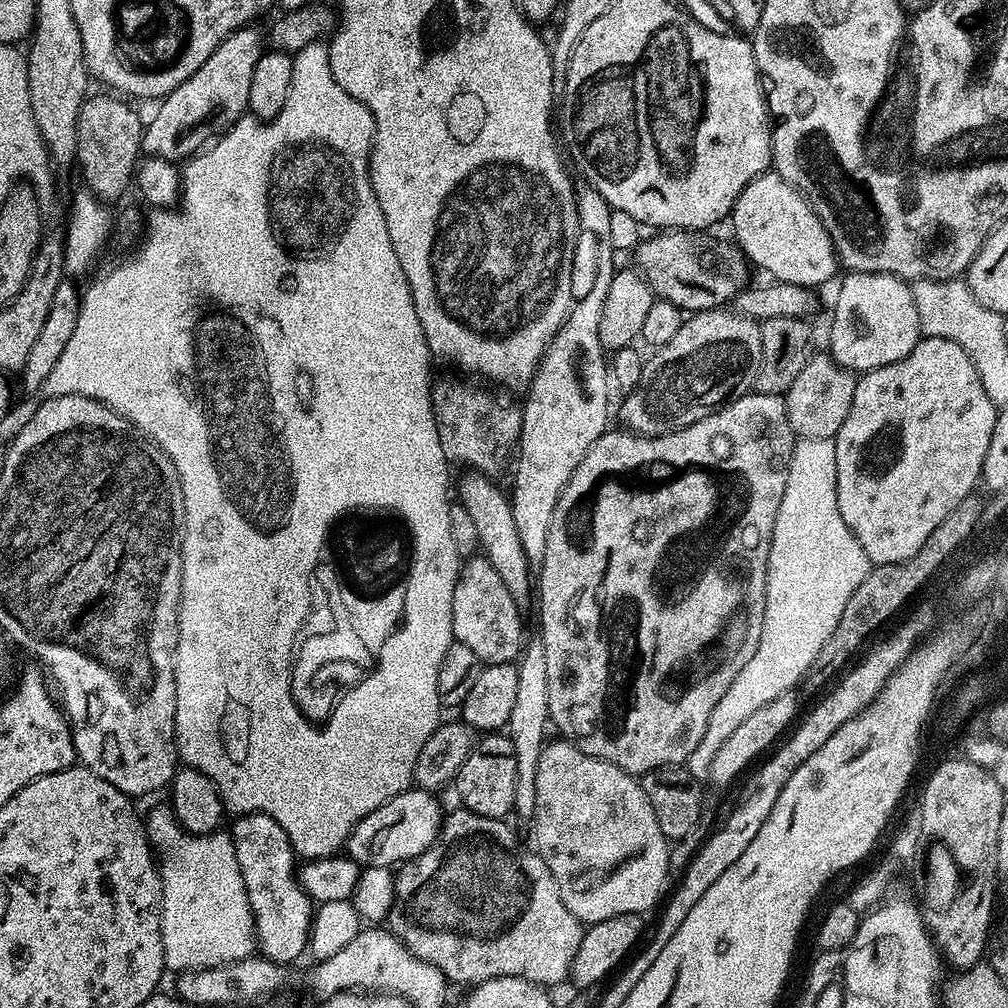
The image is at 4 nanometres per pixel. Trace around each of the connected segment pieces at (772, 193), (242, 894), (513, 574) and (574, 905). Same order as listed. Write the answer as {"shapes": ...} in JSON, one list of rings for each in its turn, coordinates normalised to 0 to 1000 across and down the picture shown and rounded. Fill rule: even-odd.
{"shapes":[[[[769,169],[757,171],[736,188],[726,206],[725,222],[734,249],[749,265],[751,262],[763,270],[767,279],[811,284],[819,281],[831,267],[829,246],[819,224],[815,224],[802,197]]],[[[167,800],[155,802],[145,810],[145,824],[150,840],[163,848],[159,922],[164,957],[178,966],[251,947],[252,911],[229,828],[192,829],[179,820]]],[[[460,470],[454,480],[455,499],[463,506],[472,523],[475,543],[482,555],[494,566],[494,571],[501,578],[506,591],[510,593],[515,604],[521,604],[526,595],[526,566],[525,560],[518,545],[514,522],[511,521],[508,499],[503,492],[491,481],[492,478],[479,470]]],[[[552,732],[552,735],[541,737],[538,748],[534,752],[532,761],[532,771],[530,772],[530,784],[532,785],[532,803],[528,805],[526,816],[528,816],[528,829],[532,832],[530,836],[531,844],[536,846],[546,867],[550,867],[550,875],[554,879],[554,887],[558,887],[558,895],[562,895],[562,903],[569,907],[576,917],[582,919],[601,915],[601,911],[609,911],[613,907],[629,907],[634,905],[642,907],[651,896],[660,888],[659,876],[663,873],[663,840],[665,834],[662,829],[657,827],[653,819],[653,812],[649,812],[649,800],[645,800],[645,792],[641,792],[638,777],[626,766],[619,766],[613,760],[609,760],[600,754],[594,754],[588,750],[586,745],[577,743],[570,737],[564,736],[560,732]]]]}

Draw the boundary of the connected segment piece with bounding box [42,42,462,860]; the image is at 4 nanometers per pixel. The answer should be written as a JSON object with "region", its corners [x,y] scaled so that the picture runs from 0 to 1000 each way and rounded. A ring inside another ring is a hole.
{"region":[[[314,42],[293,53],[288,93],[277,113],[269,121],[244,113],[205,150],[189,156],[181,167],[177,205],[148,209],[139,247],[128,258],[97,275],[87,287],[82,287],[75,325],[42,386],[48,395],[84,393],[105,402],[173,458],[183,495],[179,616],[173,661],[177,750],[187,757],[184,759],[188,763],[209,772],[227,807],[268,808],[289,831],[290,844],[302,853],[334,848],[344,838],[345,829],[355,814],[387,792],[405,785],[410,777],[413,749],[423,740],[423,732],[438,717],[435,661],[438,661],[442,645],[450,638],[448,598],[458,559],[447,536],[446,457],[440,453],[431,419],[430,382],[425,381],[425,340],[365,172],[372,132],[369,110],[355,101],[355,97],[347,97],[347,93],[331,81],[324,47]],[[349,500],[385,500],[402,508],[411,526],[410,537],[406,540],[317,540],[325,516],[340,504],[349,504]],[[306,631],[310,631],[310,647],[353,647],[353,655],[357,655],[357,659],[353,659],[353,676],[341,675],[345,663],[337,659],[337,675],[329,675],[329,683],[288,683],[288,679],[294,679],[294,675],[290,675],[290,643],[294,643],[298,635],[306,635]]]}

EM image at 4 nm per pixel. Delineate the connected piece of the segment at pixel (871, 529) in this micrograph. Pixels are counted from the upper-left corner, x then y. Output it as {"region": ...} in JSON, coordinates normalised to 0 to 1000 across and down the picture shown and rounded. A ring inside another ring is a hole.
{"region":[[[917,333],[907,343],[901,353],[893,358],[883,359],[874,365],[858,368],[849,378],[847,399],[843,399],[843,411],[839,411],[839,419],[835,419],[835,427],[831,427],[829,438],[829,489],[831,490],[831,510],[835,510],[835,518],[851,534],[855,546],[859,546],[862,557],[866,561],[899,558],[918,541],[919,534],[930,525],[931,520],[959,491],[969,483],[973,475],[975,458],[982,443],[983,432],[989,414],[989,402],[984,400],[974,383],[974,375],[970,375],[970,367],[966,367],[966,359],[962,359],[962,351],[954,347],[946,339],[938,335]]]}

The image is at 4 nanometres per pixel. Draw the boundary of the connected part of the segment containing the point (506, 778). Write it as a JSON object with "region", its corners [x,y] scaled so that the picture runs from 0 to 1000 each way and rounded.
{"region":[[[480,728],[468,739],[468,746],[458,756],[450,775],[450,783],[456,789],[455,797],[470,808],[499,813],[510,803],[512,779],[512,753],[508,734],[502,728]]]}

